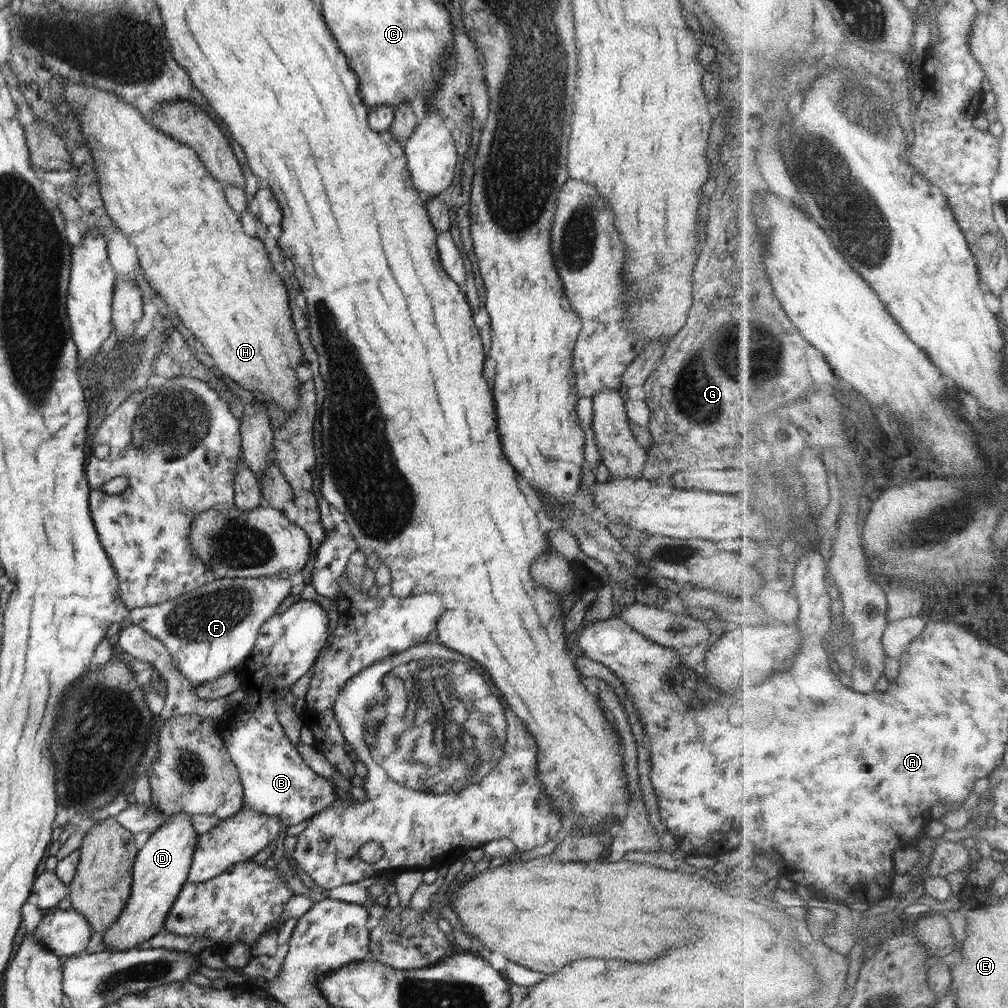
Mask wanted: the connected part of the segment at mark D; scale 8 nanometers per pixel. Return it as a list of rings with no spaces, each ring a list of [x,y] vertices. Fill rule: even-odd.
[[[189,815],[170,817],[160,829],[154,831],[147,843],[138,851],[133,863],[132,884],[126,908],[120,918],[102,934],[106,950],[127,951],[142,946],[150,938],[163,931],[168,911],[174,905],[180,889],[187,882],[196,840],[196,833]]]

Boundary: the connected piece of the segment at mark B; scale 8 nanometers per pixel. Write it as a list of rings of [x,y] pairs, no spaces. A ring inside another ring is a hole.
[[[298,601],[282,614],[274,614],[259,629],[258,638],[251,654],[244,660],[236,672],[240,679],[240,690],[246,692],[246,703],[230,710],[231,719],[220,730],[223,735],[224,746],[240,772],[243,786],[243,806],[248,810],[276,816],[287,827],[300,824],[312,818],[316,812],[336,806],[338,802],[345,802],[344,794],[327,778],[319,776],[302,759],[300,752],[284,733],[283,724],[277,718],[276,702],[284,700],[284,694],[291,690],[291,686],[300,680],[314,662],[319,658],[320,652],[325,648],[328,640],[329,619],[326,610],[316,601]]]

